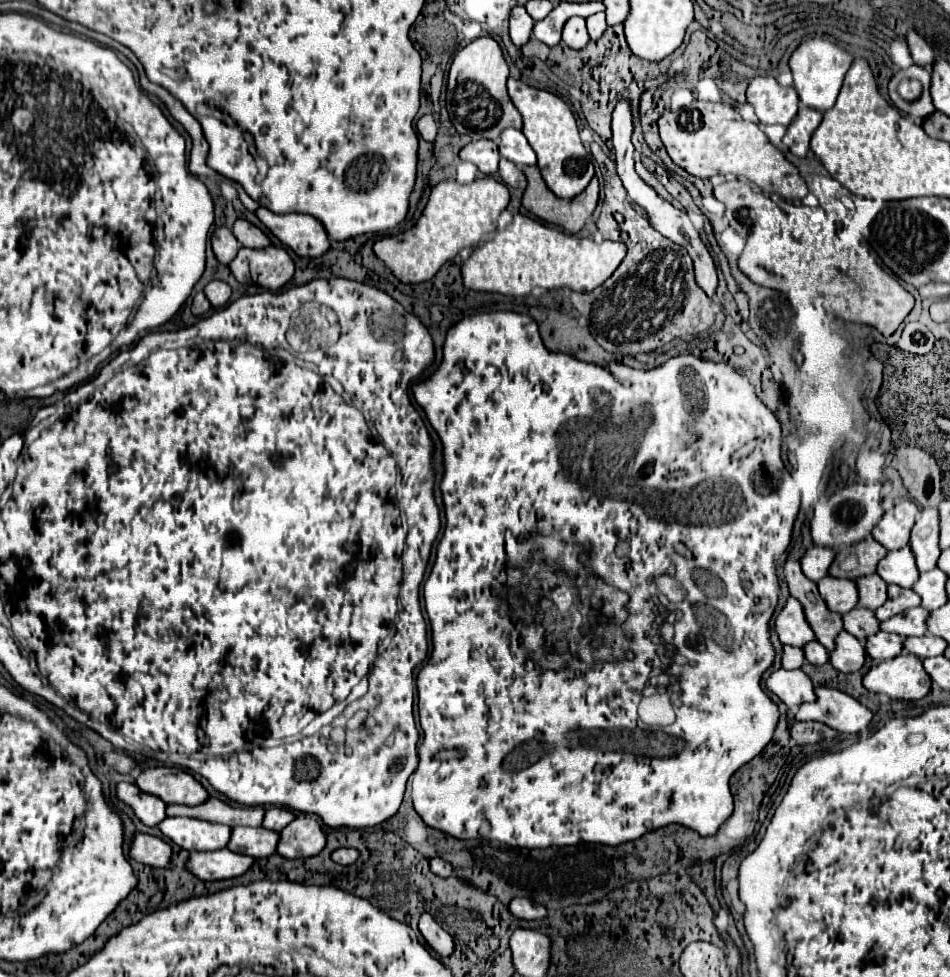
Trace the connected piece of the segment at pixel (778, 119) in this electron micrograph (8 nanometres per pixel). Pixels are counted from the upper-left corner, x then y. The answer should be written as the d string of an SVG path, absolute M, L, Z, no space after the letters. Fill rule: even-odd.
M772 76L754 78L746 96L762 124L788 126L798 114L798 94L794 88L780 86Z

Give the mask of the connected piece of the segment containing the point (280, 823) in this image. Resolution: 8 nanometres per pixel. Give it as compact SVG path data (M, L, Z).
M270 808L270 810L266 810L262 826L276 830L276 832L282 832L282 828L286 828L286 824L290 824L294 818L296 818L294 812L286 810L286 808Z

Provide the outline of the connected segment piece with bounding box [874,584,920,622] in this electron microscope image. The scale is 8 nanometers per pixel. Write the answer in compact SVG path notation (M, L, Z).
M890 584L886 604L880 606L878 610L874 610L874 614L882 622L882 620L888 620L888 618L904 612L904 610L916 608L916 606L920 606L920 596L914 590L906 590L906 588L898 588L898 586Z

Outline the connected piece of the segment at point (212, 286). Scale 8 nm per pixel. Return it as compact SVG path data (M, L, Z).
M212 280L212 282L204 288L204 294L206 294L206 298L210 300L210 304L212 304L214 308L222 308L222 306L228 304L228 300L230 300L230 296L232 296L232 288L230 288L226 282L222 282L222 280Z

